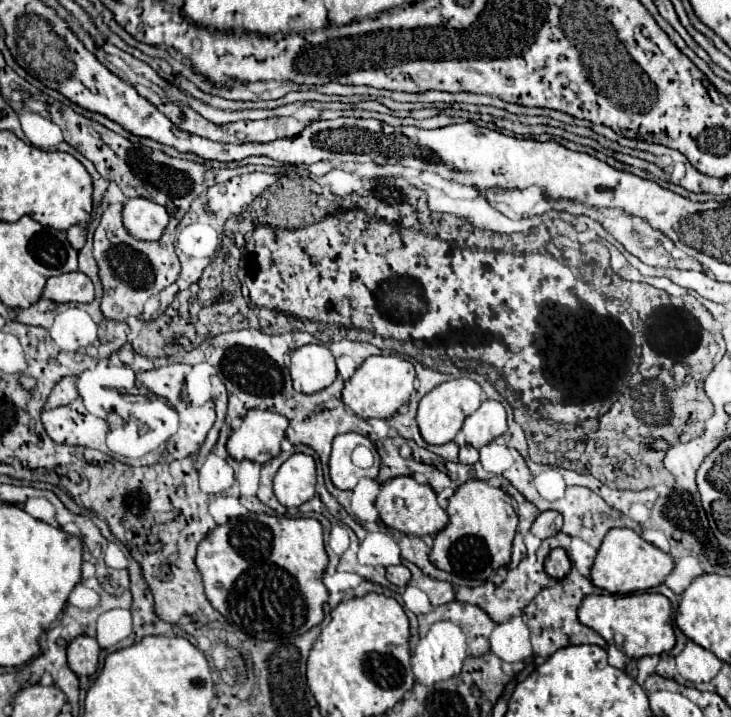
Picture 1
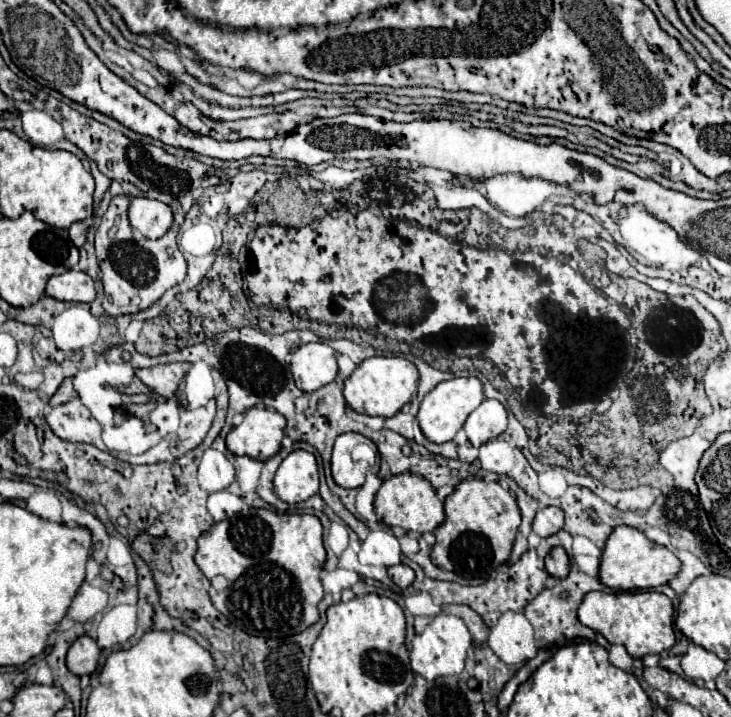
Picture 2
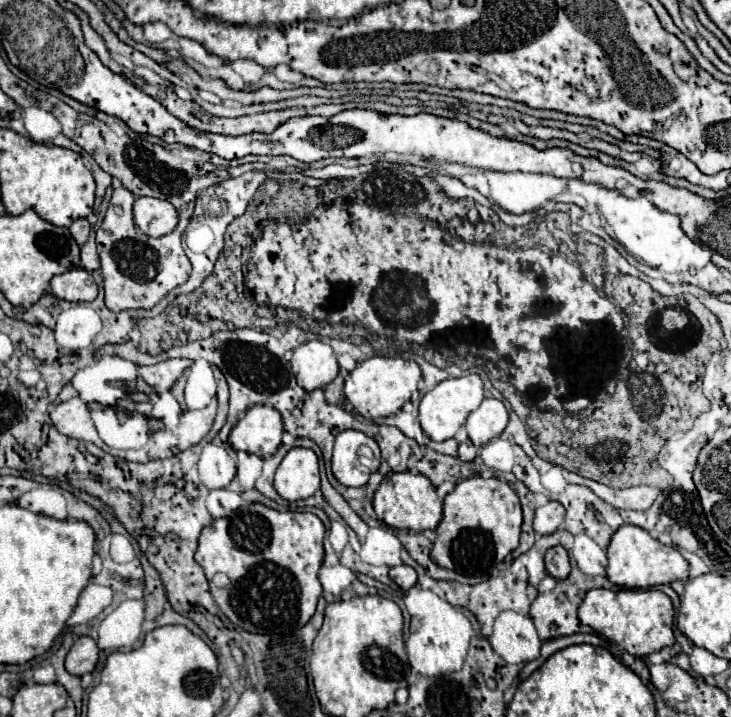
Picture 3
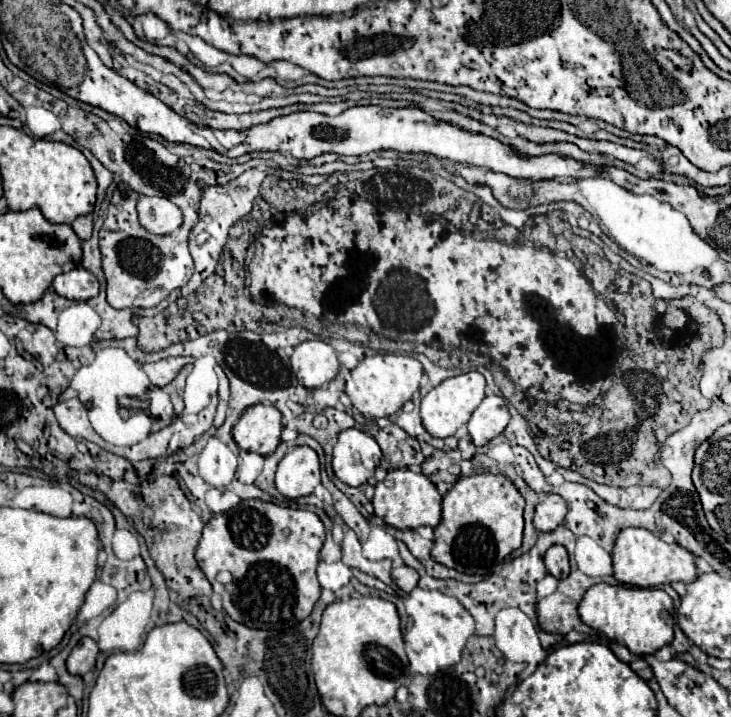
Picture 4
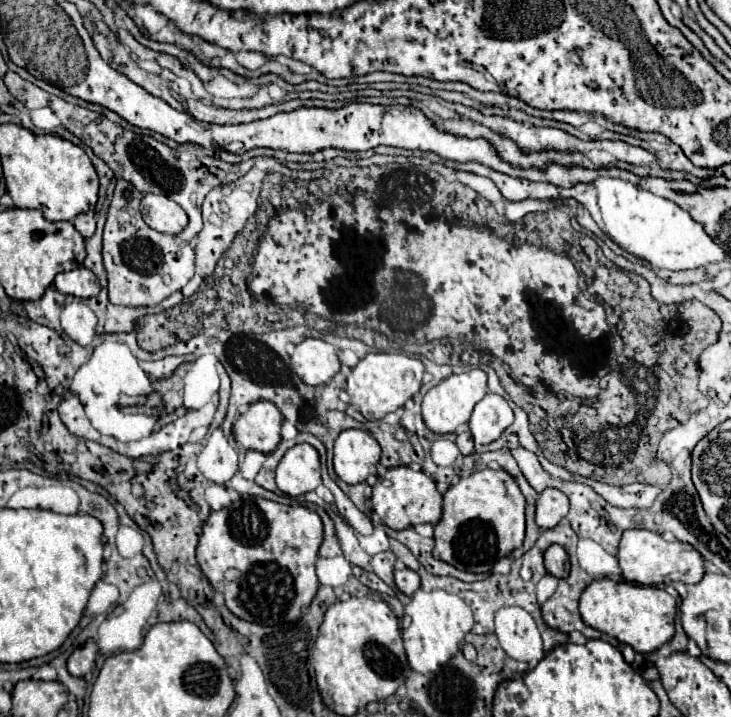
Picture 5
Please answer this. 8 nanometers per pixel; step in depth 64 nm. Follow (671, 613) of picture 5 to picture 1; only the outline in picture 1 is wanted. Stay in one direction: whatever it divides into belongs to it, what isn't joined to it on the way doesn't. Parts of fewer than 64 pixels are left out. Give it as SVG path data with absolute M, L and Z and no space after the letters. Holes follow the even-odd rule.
M636 592L626 596L590 594L578 608L578 618L584 626L596 630L608 644L624 650L628 658L642 658L670 652L674 648L672 608L670 600L658 592Z

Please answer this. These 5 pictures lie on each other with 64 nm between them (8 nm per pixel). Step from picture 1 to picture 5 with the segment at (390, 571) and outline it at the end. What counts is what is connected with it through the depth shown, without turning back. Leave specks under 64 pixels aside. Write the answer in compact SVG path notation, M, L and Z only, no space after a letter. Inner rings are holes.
M410 568L396 570L394 572L394 582L396 582L398 590L404 592L406 596L412 596L420 588L420 576L414 570L410 570Z

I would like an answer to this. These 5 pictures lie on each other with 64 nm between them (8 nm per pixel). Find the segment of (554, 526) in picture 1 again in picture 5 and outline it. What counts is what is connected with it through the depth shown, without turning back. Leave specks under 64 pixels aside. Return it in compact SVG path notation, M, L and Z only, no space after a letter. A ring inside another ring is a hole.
M546 488L540 492L536 502L536 524L542 530L554 528L568 514L568 496L556 488Z

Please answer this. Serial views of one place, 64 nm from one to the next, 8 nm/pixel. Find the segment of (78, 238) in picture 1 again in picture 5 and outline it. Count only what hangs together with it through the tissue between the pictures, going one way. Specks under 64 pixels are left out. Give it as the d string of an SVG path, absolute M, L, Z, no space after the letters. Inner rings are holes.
M94 212L80 214L80 216L76 216L72 222L74 222L74 228L76 228L84 238L90 238L90 236L96 232L96 218L94 218Z

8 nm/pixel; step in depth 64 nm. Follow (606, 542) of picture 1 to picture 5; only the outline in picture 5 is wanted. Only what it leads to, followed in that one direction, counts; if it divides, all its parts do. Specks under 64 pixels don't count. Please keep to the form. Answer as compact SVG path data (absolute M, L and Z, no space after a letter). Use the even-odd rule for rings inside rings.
M628 530L624 532L618 548L618 562L622 568L622 576L630 582L644 584L644 586L656 586L656 584L670 584L670 582L684 582L684 584L696 584L706 574L704 570L704 558L702 554L692 548L688 542L666 542L658 532L650 530Z

